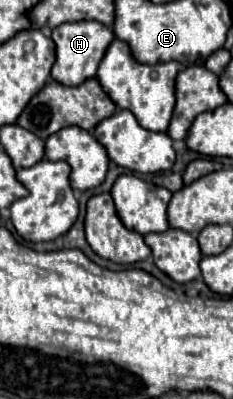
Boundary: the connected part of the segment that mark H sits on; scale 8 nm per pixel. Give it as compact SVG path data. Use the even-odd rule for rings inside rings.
M77 21L77 23L63 23L53 29L51 39L57 45L57 61L51 69L51 77L65 85L77 85L85 79L95 77L97 67L109 47L109 43L115 39L113 31L97 21Z

